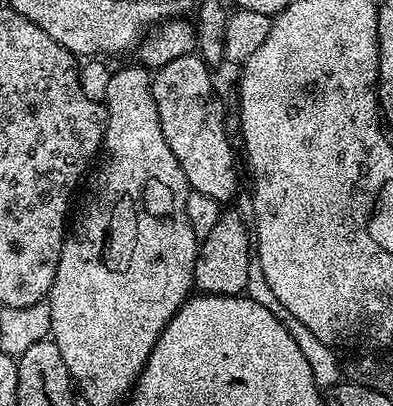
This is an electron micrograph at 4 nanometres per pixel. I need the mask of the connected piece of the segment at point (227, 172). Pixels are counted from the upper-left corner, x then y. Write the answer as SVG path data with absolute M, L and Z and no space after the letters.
M187 53L178 59L170 59L161 69L155 70L152 77L152 94L158 107L158 123L162 123L162 135L170 143L170 151L186 175L188 188L202 196L209 196L219 203L225 203L236 193L236 157L232 154L233 143L224 126L223 103L211 86L210 67L196 53Z

